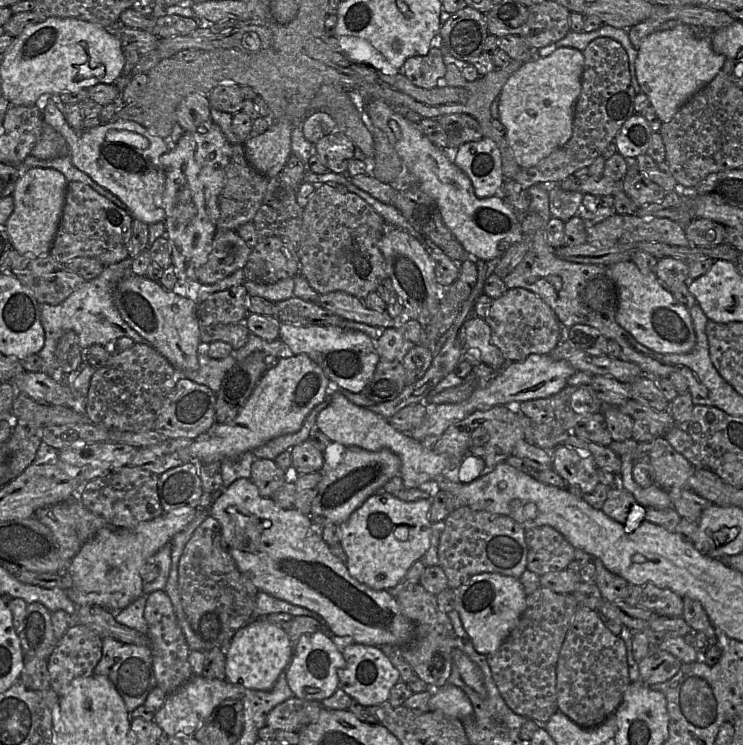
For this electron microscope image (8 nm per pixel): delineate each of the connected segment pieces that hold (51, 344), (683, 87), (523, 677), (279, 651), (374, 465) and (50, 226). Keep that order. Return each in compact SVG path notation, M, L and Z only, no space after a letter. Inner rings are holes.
M128 257L120 262L105 266L97 278L86 281L59 305L41 304L41 322L45 331L45 343L39 352L42 360L41 371L56 380L62 380L66 376L60 372L60 366L56 360L56 347L61 336L68 330L76 332L82 350L93 344L109 348L120 337L128 337L135 343L149 345L146 339L122 319L114 302L114 292L117 286L130 274L132 259Z
M680 23L671 30L654 31L642 41L635 62L636 76L643 93L648 96L650 106L655 109L659 120L662 123L667 123L673 119L687 101L717 76L722 70L725 60L725 56L714 52L711 33Z
M539 587L527 595L526 608L517 626L497 651L487 656L495 685L508 707L516 714L533 720L540 725L548 722L558 711L556 692L556 667L559 652L578 605L572 594L557 594Z
M254 617L235 633L224 649L226 681L246 690L271 690L288 667L293 649L294 646L284 629L266 618Z
M356 446L347 447L342 461L335 468L322 471L322 480L310 510L311 520L318 529L328 524L342 524L370 496L398 476L400 468L400 458L389 449L368 451Z
M36 167L22 170L12 194L14 210L4 226L13 248L19 253L35 258L50 254L68 183L64 174L55 169Z

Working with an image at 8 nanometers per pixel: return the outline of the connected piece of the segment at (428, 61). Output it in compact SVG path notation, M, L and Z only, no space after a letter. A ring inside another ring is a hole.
M432 47L425 56L409 57L401 73L418 87L435 88L442 84L446 73L444 53L440 48Z

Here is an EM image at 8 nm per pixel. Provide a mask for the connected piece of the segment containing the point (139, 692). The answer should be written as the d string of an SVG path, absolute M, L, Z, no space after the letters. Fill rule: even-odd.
M111 636L103 638L102 657L94 674L106 676L112 682L129 713L143 705L148 694L157 686L150 646L126 644Z

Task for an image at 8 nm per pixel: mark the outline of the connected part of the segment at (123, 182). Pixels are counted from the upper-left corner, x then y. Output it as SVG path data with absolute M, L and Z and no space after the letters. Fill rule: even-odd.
M58 95L52 96L52 100L49 100L42 110L42 117L45 124L53 127L66 140L68 156L73 165L124 202L134 219L147 225L164 223L166 212L162 194L165 171L161 157L173 147L173 143L153 135L136 122L122 119L81 132L76 131L70 127L64 114L56 107L55 103L60 100Z

